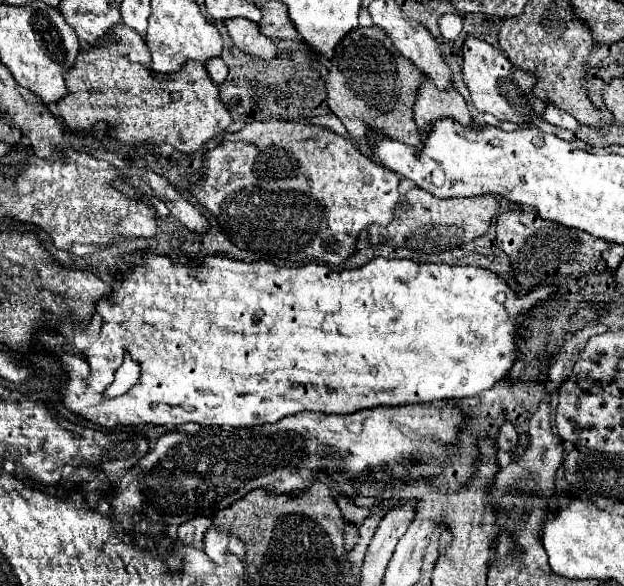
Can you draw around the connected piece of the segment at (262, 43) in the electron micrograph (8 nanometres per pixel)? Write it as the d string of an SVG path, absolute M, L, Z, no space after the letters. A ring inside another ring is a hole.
M227 19L225 25L229 31L229 37L241 51L259 55L263 59L273 59L277 55L275 41L265 37L257 23L249 21L249 19Z

